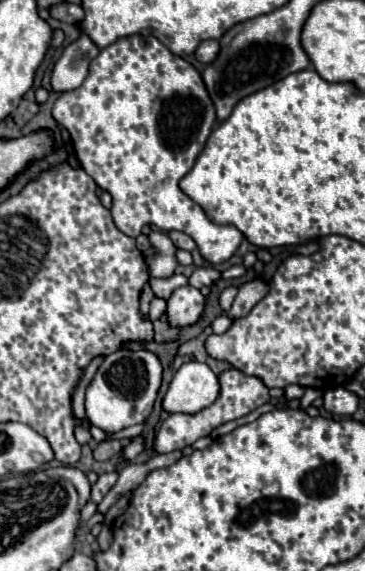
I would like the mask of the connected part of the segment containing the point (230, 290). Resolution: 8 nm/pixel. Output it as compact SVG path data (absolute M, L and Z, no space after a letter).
M229 286L222 291L219 297L219 304L223 311L229 311L237 292L238 288L234 286Z

